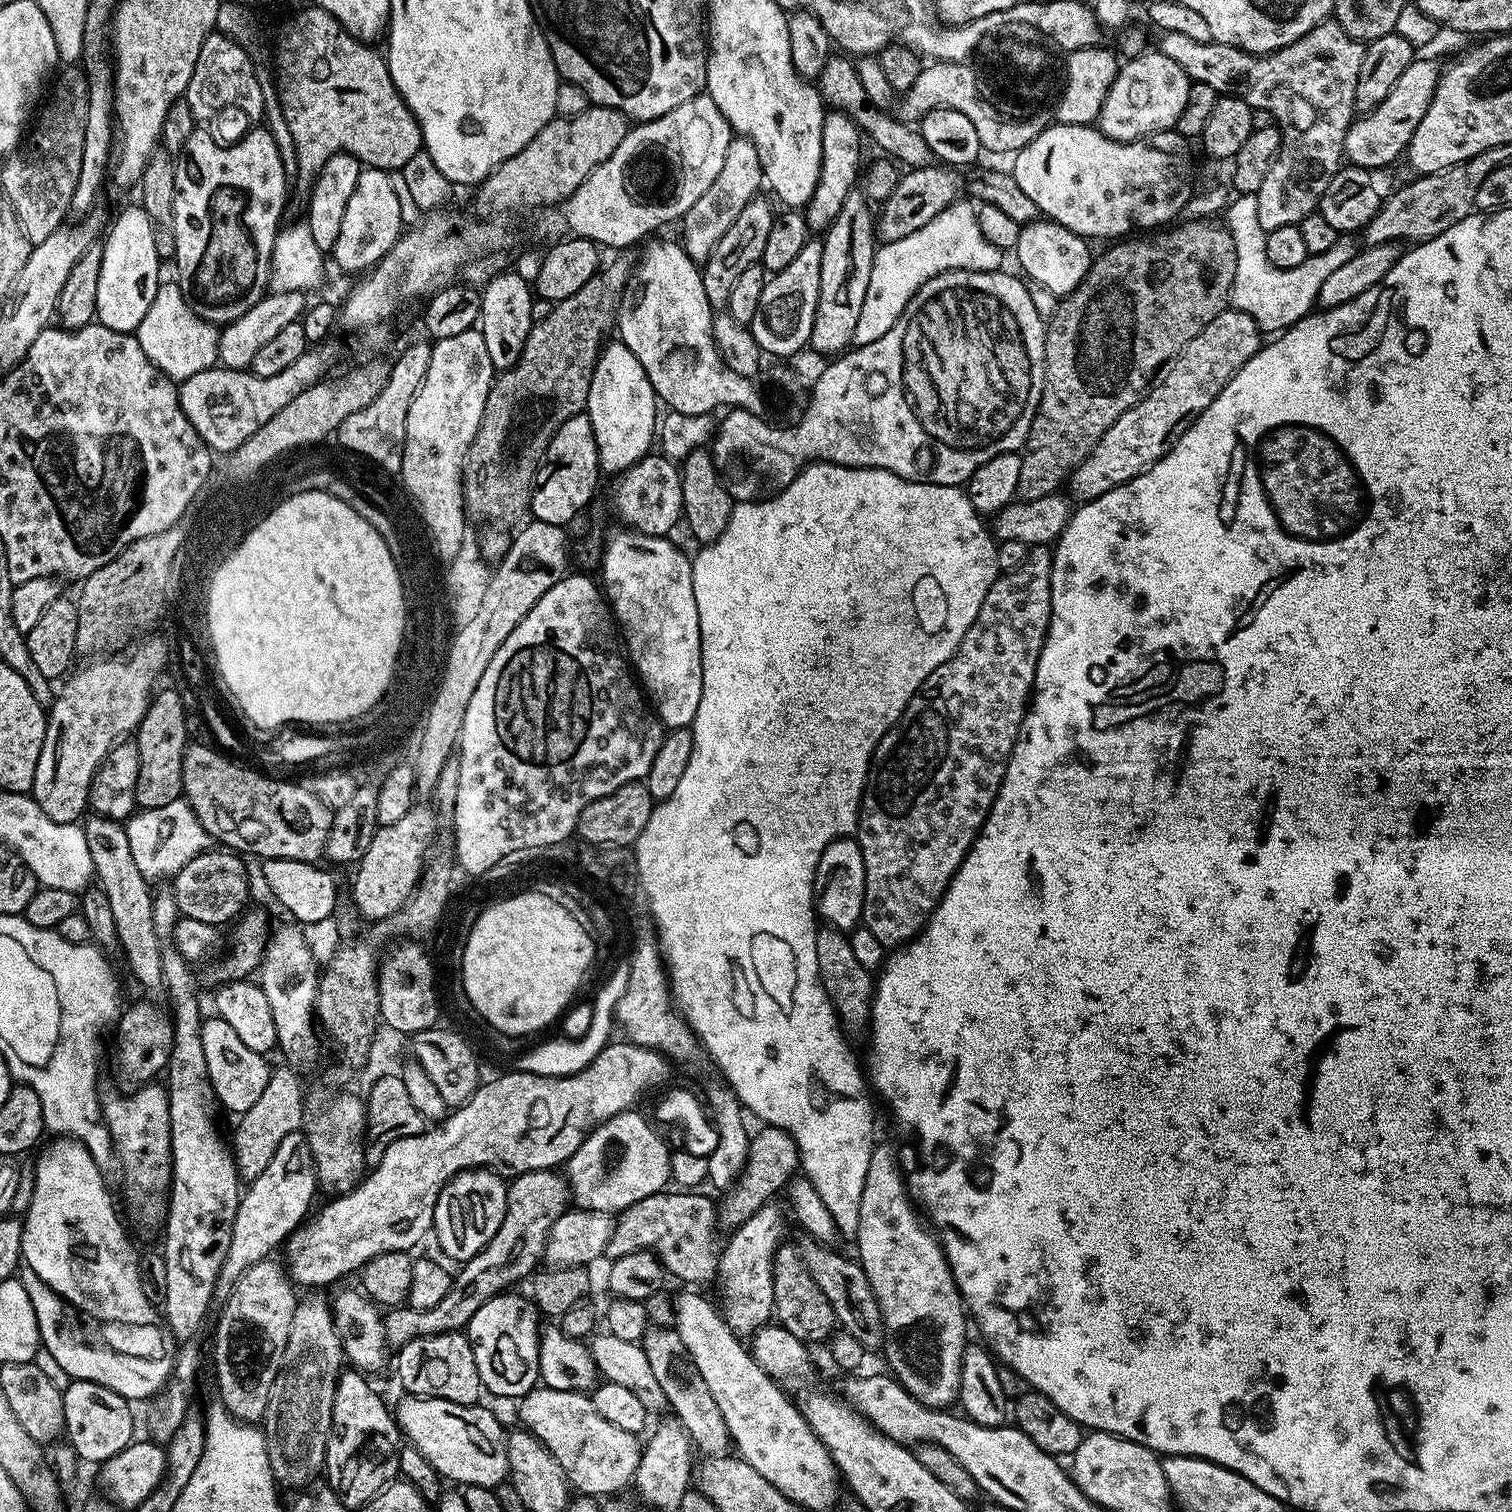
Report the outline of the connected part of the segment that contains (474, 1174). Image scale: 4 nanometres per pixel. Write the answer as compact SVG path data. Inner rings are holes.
M469 1168L466 1172L459 1172L440 1191L434 1210L432 1226L441 1250L457 1262L477 1256L486 1246L486 1242L494 1238L498 1226L502 1226L507 1197L508 1184L499 1172L487 1168Z

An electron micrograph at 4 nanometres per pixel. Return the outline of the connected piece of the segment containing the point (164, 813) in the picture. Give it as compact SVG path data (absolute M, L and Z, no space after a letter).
M183 798L170 802L170 806L158 806L137 811L127 821L126 827L130 838L130 854L134 854L134 862L138 865L138 870L142 870L142 874L149 882L160 882L156 880L162 879L163 876L165 878L175 876L178 870L182 870L182 866L186 866L186 862L190 862L190 858L209 851L210 848L208 831L200 825L194 810Z

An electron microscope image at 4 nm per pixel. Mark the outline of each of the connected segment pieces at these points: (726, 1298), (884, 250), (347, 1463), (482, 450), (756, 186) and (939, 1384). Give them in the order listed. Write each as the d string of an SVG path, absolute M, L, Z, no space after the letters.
M779 1203L764 1204L746 1222L742 1222L731 1233L728 1245L723 1245L718 1262L718 1285L720 1300L718 1307L724 1321L741 1338L751 1337L753 1332L765 1327L773 1319L774 1311L774 1278L772 1264L775 1254L782 1245L784 1236L784 1212Z
M957 202L942 210L942 214L930 218L922 230L914 230L914 234L906 234L906 238L889 240L877 247L874 266L870 270L870 286L866 286L866 302L862 302L862 318L858 318L858 326L852 335L853 345L869 344L882 338L882 334L898 322L910 298L914 298L916 291L930 282L930 278L954 270L1001 271L1005 249L990 246L990 242L982 238L976 208L971 203L964 203Z
M344 1370L341 1371L340 1377L336 1380L336 1389L334 1390L334 1402L332 1403L332 1413L330 1414L330 1428L328 1430L328 1437L326 1438L326 1454L324 1455L324 1467L322 1469L323 1475L328 1475L326 1480L327 1487L332 1489L333 1494L342 1502L342 1506L346 1506L349 1510L363 1509L366 1502L370 1502L376 1497L379 1492L391 1484L393 1480L397 1479L400 1467L398 1466L398 1454L402 1447L402 1433L399 1424L396 1423L396 1418L391 1407L384 1405L384 1400L375 1392L374 1389L368 1385L369 1377L359 1370Z
M616 260L612 265L605 267L590 278L590 282L586 282L586 286L582 286L582 290L578 290L578 294L570 294L570 298L558 300L553 303L550 318L542 318L535 321L530 330L530 334L526 338L526 346L522 350L522 354L518 358L518 362L513 368L505 368L493 379L492 389L486 398L486 410L482 414L482 422L478 426L478 434L474 434L474 442L468 451L468 457L464 463L464 506L473 521L488 520L492 526L508 526L511 520L519 518L523 512L527 513L530 508L530 497L532 495L532 486L536 483L536 473L539 472L541 464L544 463L544 455L552 441L552 435L558 430L558 426L562 426L562 422L566 422L566 418L571 416L579 416L585 411L588 403L588 395L590 394L590 378L594 374L594 366L600 357L600 349L604 335L608 331L613 331L614 325L618 320L620 311L620 302L624 299L624 293L634 275L633 261Z
M733 135L730 146L726 146L726 162L722 162L722 171L713 184L690 206L690 210L682 218L684 224L684 240L682 246L691 260L703 262L710 258L714 246L726 234L730 226L734 226L734 218L742 214L742 210L750 201L761 195L760 188L765 187L762 162L758 162L758 150L754 142L745 136Z
M883 1142L877 1143L870 1154L870 1167L866 1170L866 1182L862 1186L862 1206L858 1206L858 1230L854 1243L855 1255L864 1267L866 1278L870 1278L870 1286L884 1320L882 1353L888 1359L887 1371L927 1408L947 1409L955 1405L960 1395L962 1354L969 1339L966 1309L956 1289L943 1246L908 1194L897 1149Z

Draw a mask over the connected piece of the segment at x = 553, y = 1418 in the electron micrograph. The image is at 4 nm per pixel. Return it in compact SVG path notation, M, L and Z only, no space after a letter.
M537 1386L525 1391L520 1400L520 1420L541 1444L558 1458L569 1485L577 1493L604 1498L621 1491L620 1484L633 1479L640 1461L642 1444L637 1433L624 1432L594 1410L591 1395Z

